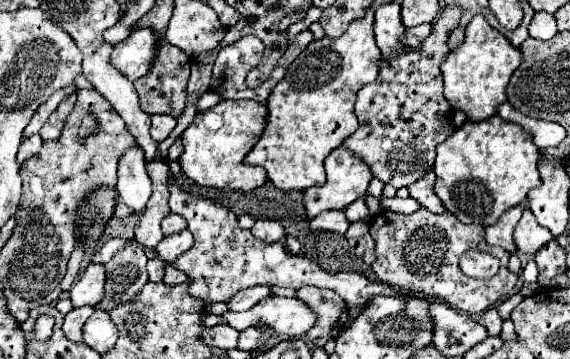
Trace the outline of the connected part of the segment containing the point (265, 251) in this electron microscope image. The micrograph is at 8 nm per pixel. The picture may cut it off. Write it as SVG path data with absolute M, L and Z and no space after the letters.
M170 174L170 210L174 214L180 214L188 222L188 230L194 236L194 246L188 250L188 254L182 254L174 266L178 270L184 270L190 280L190 296L204 300L206 306L214 302L228 302L236 292L244 288L252 288L258 284L264 286L286 286L286 288L302 288L302 286L318 286L318 288L330 288L342 296L342 300L348 306L348 320L340 330L348 328L350 322L366 308L366 304L378 296L406 296L400 290L394 290L392 286L386 286L382 282L370 282L366 276L358 272L338 272L328 274L318 264L314 264L308 258L294 256L284 244L268 244L264 240L258 240L252 236L250 230L242 230L238 226L238 218L230 208L224 208L212 200L204 200L200 196L192 196L178 188L174 184L174 178Z

